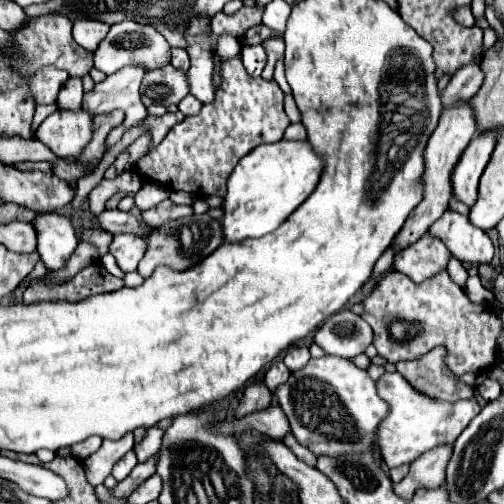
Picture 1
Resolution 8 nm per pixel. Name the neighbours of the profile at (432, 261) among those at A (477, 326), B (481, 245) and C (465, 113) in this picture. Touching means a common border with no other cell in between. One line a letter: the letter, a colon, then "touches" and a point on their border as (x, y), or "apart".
A: touches (412, 279)
B: touches (442, 242)
C: touches (411, 243)

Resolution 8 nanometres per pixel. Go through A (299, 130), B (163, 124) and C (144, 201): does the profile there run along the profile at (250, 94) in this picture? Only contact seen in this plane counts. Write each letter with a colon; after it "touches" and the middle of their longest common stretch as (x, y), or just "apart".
A: touches (285, 130)
B: touches (169, 129)
C: touches (160, 183)

